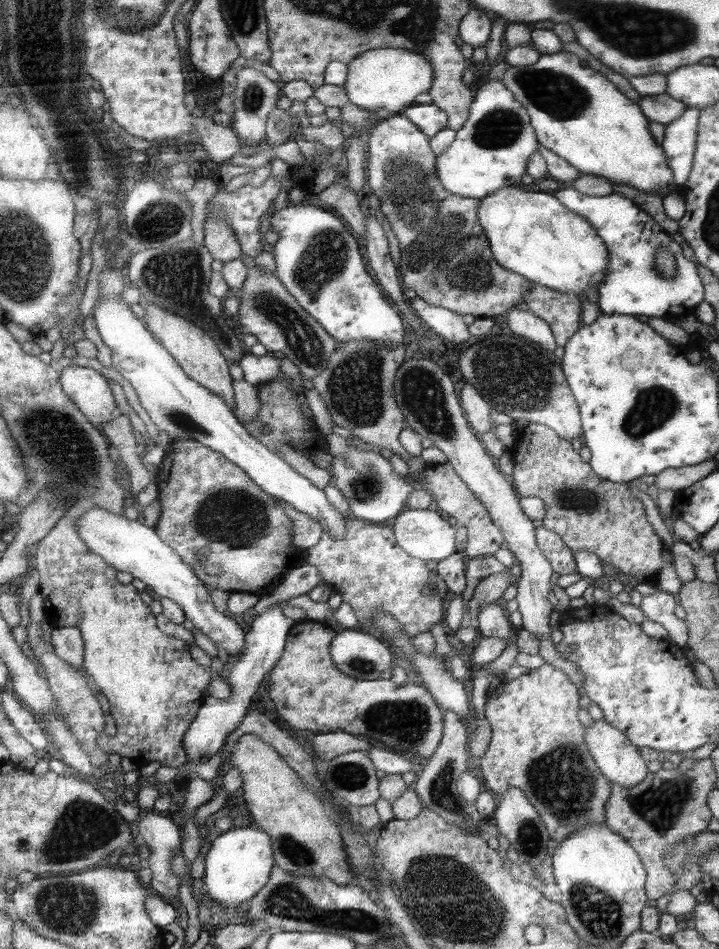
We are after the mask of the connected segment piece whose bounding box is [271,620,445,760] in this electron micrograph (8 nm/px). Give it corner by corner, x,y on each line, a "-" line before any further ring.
297,622
285,656
271,672
271,700
275,702
279,722
297,732
309,730
317,736
345,730
351,736
369,736
371,740
383,742
391,752
415,752
431,760
445,738
445,714
437,708
433,696
411,682
399,688
391,678
351,678
333,658
333,642
337,636
325,622

